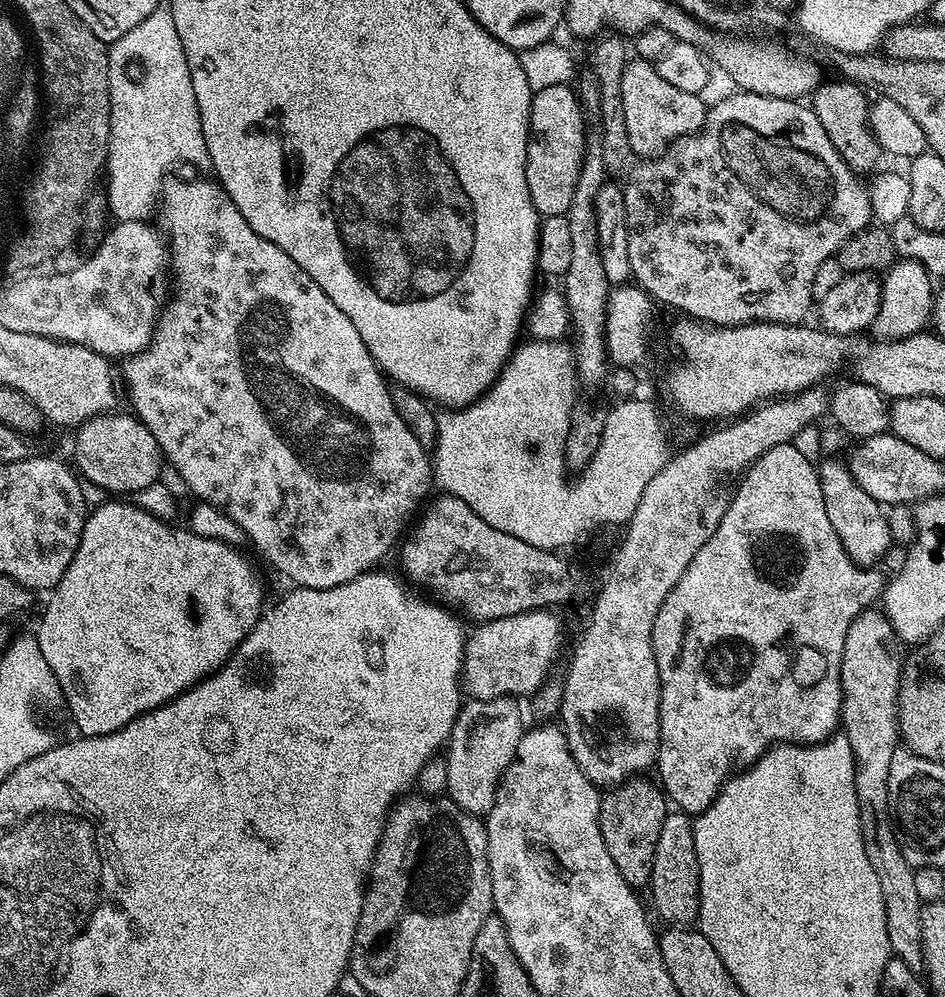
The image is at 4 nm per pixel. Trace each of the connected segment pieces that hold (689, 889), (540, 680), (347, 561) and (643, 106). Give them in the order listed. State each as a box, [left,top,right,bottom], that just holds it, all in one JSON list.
[[651,810,700,926],[462,610,564,700],[122,179,434,588],[622,59,706,156]]

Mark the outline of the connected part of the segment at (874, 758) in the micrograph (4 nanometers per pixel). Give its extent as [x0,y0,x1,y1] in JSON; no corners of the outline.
[840,607,923,970]

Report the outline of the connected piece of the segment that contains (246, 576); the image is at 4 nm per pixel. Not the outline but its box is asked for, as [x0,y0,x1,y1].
[34,498,264,736]

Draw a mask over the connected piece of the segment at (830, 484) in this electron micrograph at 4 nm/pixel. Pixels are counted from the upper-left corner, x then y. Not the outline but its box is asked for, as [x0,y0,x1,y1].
[818,459,892,566]

